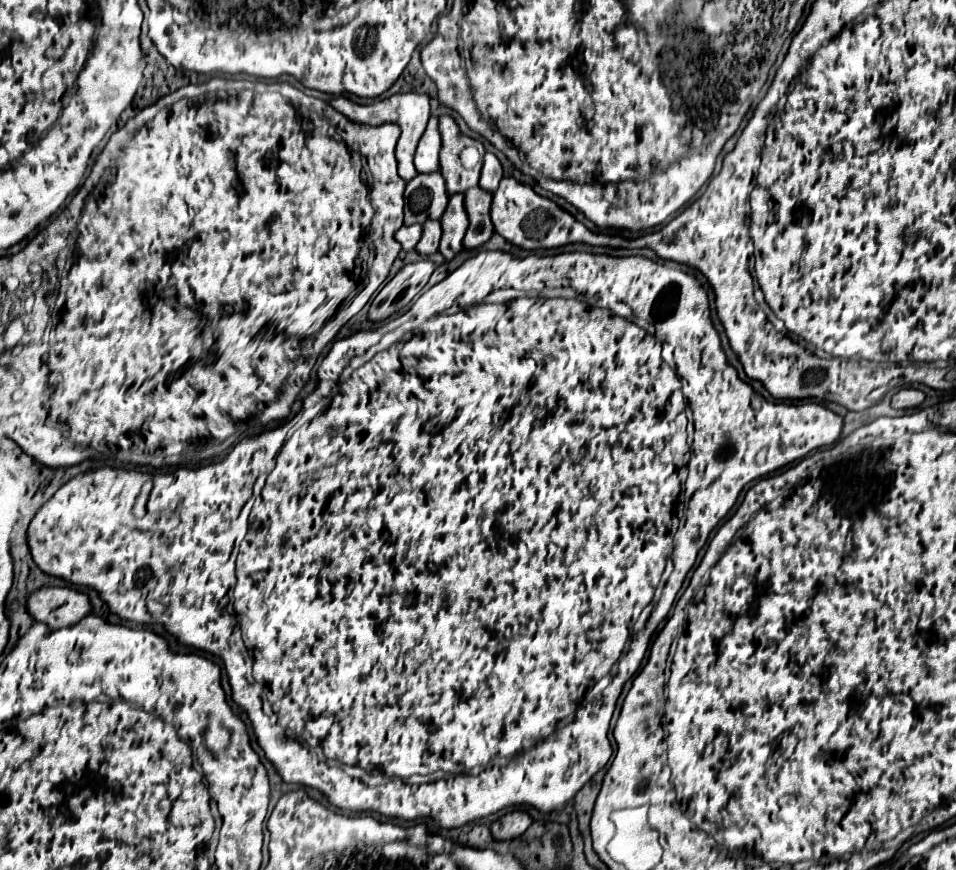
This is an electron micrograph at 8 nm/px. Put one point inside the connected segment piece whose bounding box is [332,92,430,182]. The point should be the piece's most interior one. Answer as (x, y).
(410, 111)

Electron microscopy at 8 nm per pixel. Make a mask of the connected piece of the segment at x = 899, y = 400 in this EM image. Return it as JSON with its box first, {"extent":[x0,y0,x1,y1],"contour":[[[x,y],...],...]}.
{"extent":[892,390,924,410],"contour":[[[900,390],[898,394],[892,396],[892,408],[898,408],[898,410],[906,410],[906,408],[916,408],[924,402],[924,394],[920,390]]]}

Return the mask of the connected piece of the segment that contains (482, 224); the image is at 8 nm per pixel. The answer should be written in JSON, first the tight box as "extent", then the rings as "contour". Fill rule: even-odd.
{"extent":[464,188,494,250],"contour":[[[470,188],[464,194],[464,206],[470,218],[470,226],[468,232],[464,236],[464,248],[472,250],[482,246],[484,242],[490,240],[490,236],[494,234],[494,226],[490,222],[490,204],[492,204],[492,194],[484,192],[482,188]]]}

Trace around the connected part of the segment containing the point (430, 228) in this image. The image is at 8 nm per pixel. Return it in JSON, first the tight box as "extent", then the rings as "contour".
{"extent":[416,220,440,256],"contour":[[[428,220],[428,224],[422,224],[422,238],[416,244],[416,252],[420,252],[422,256],[432,256],[438,252],[438,244],[440,244],[440,222],[438,220]]]}

